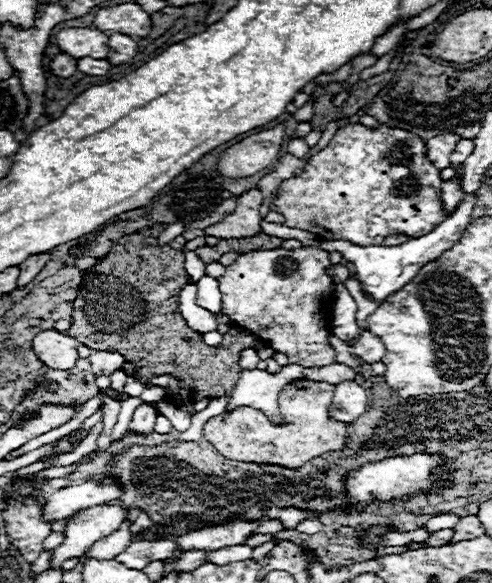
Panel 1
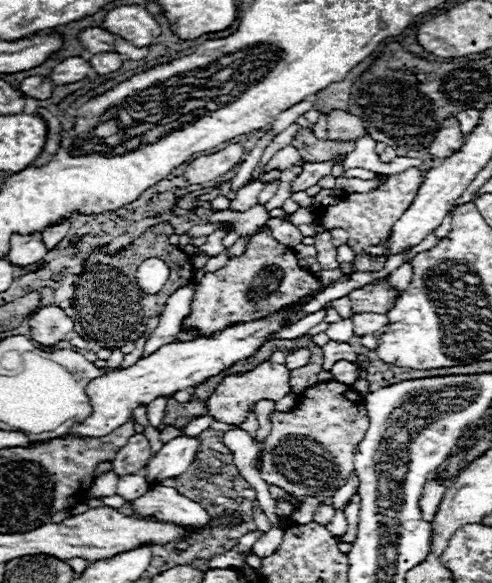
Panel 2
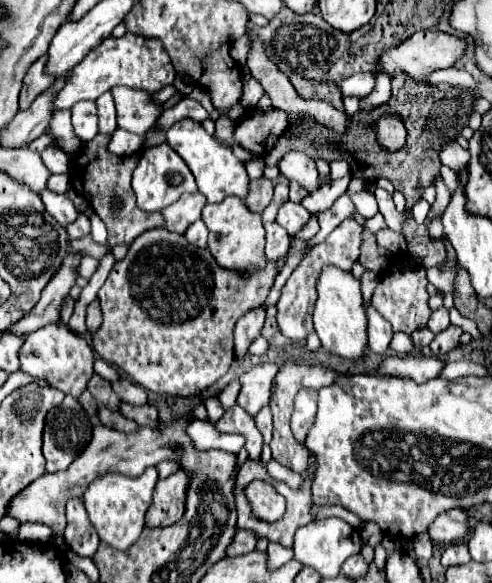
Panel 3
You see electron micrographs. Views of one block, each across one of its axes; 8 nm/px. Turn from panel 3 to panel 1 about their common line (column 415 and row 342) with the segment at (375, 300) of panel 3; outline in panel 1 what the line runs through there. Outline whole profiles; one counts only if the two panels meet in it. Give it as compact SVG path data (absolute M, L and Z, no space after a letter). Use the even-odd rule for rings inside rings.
M274 248L240 254L240 258L226 268L226 274L218 278L218 286L222 292L222 312L240 328L258 334L258 338L262 338L276 352L286 354L290 364L298 364L302 368L328 366L334 362L334 348L330 344L326 314L330 310L332 294L336 288L334 278L328 274L330 266L330 252L322 248Z

